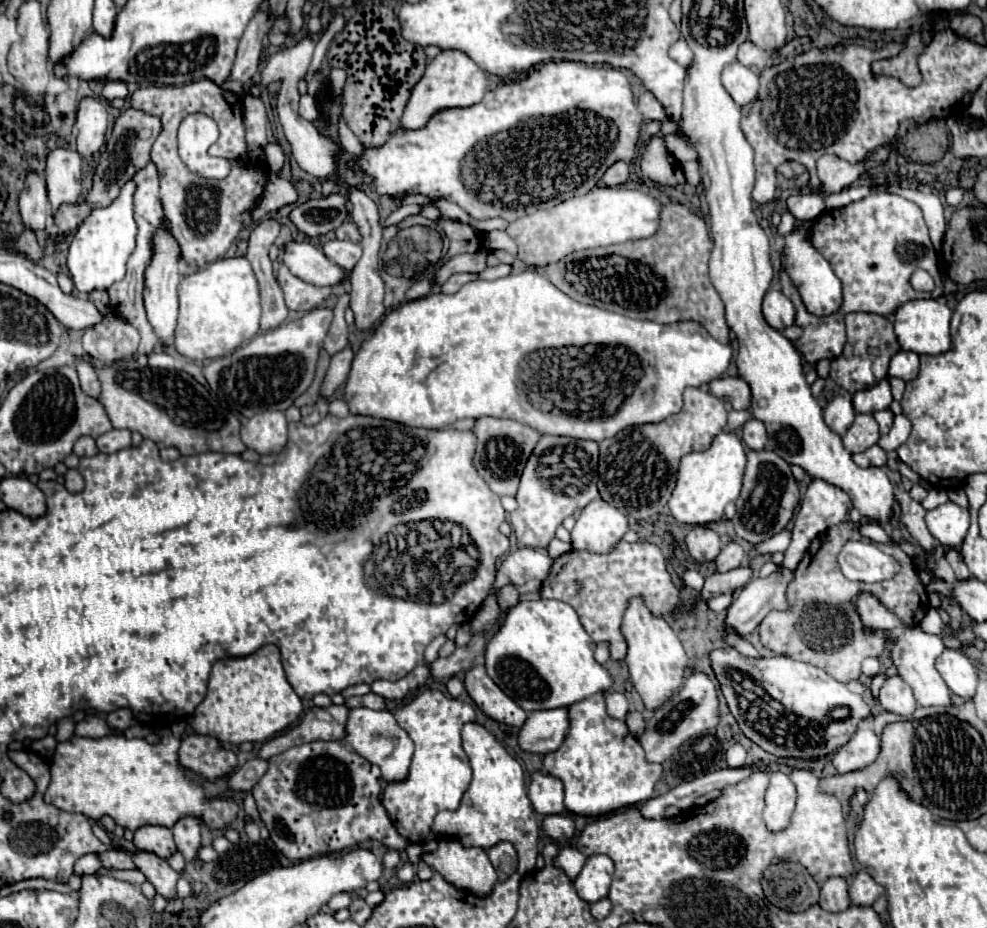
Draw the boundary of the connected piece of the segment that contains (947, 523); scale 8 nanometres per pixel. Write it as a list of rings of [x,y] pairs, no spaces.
[[[948,501],[926,513],[926,525],[942,545],[958,547],[968,533],[970,515],[968,509]]]

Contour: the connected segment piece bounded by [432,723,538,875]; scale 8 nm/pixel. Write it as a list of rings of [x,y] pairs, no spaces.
[[[466,723],[462,729],[464,751],[470,759],[474,779],[462,797],[456,811],[442,811],[436,815],[432,833],[438,839],[450,837],[462,841],[466,847],[490,849],[500,841],[508,841],[518,851],[518,873],[528,875],[536,869],[538,855],[538,823],[534,807],[528,799],[524,771],[518,761],[478,723]]]

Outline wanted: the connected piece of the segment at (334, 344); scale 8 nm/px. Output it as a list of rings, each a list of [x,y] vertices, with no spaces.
[[[348,293],[340,295],[336,307],[334,307],[334,321],[330,325],[330,331],[328,331],[328,337],[324,341],[324,349],[326,353],[332,357],[334,353],[342,351],[348,343],[348,325],[344,321],[344,309],[348,307]]]

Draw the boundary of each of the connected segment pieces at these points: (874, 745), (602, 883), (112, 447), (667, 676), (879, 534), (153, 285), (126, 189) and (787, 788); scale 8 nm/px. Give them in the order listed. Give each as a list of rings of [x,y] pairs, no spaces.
[[[858,729],[854,737],[832,757],[838,773],[850,773],[868,767],[880,753],[880,739],[872,729]]]
[[[590,855],[580,875],[576,877],[574,887],[586,903],[600,901],[608,895],[612,873],[614,873],[614,865],[608,855]]]
[[[112,429],[96,439],[100,453],[116,453],[120,449],[130,447],[130,431],[128,429]]]
[[[638,597],[630,599],[630,607],[626,609],[622,621],[622,633],[628,641],[626,665],[630,669],[634,689],[642,697],[646,709],[658,709],[682,687],[688,655],[670,625],[662,617],[654,617]]]
[[[860,523],[858,527],[858,533],[870,541],[876,541],[876,543],[886,543],[886,545],[894,545],[894,541],[886,535],[886,531],[878,525],[878,523]]]
[[[156,229],[152,237],[152,259],[146,267],[144,275],[144,305],[148,313],[148,321],[154,325],[156,335],[164,345],[170,345],[174,339],[176,329],[176,317],[178,317],[178,283],[180,283],[180,269],[182,269],[182,257],[180,257],[180,245],[172,237],[168,229]]]
[[[126,181],[120,189],[120,195],[108,205],[92,209],[86,221],[78,227],[76,235],[70,241],[68,269],[74,279],[74,287],[80,293],[92,293],[96,289],[108,289],[112,283],[122,281],[126,273],[126,261],[136,247],[136,221],[134,221],[134,181]]]
[[[782,771],[772,773],[770,787],[766,791],[766,809],[764,823],[770,831],[782,831],[790,823],[790,817],[796,807],[796,787],[790,777]]]

